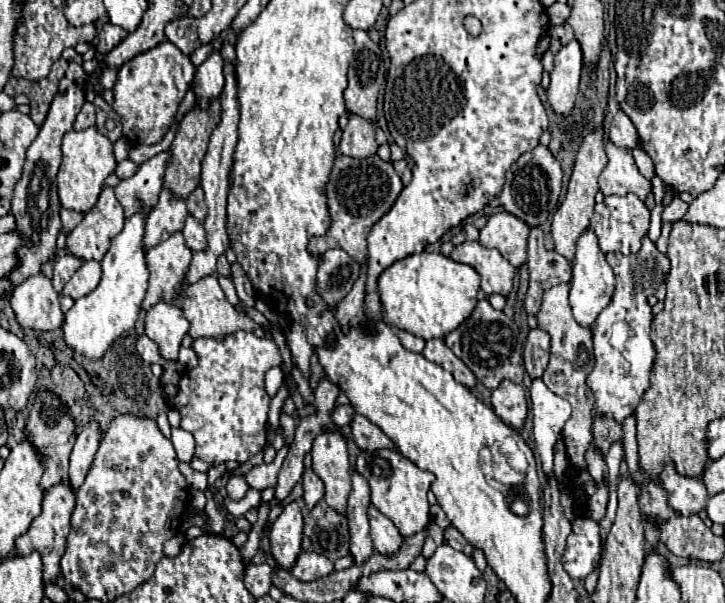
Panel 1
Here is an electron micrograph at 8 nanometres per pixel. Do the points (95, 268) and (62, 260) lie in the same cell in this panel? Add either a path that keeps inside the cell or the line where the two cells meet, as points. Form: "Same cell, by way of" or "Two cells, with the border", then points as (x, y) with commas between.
Two cells, with the border (60, 294), (65, 283), (69, 281), (84, 261)

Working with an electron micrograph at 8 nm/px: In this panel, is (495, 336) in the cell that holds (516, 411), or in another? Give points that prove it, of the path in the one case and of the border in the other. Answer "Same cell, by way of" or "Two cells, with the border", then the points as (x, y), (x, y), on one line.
Two cells, with the border (492, 390), (497, 389), (497, 387), (501, 384), (501, 381), (504, 381), (506, 378), (510, 379), (511, 381), (514, 381), (515, 383), (521, 384)

